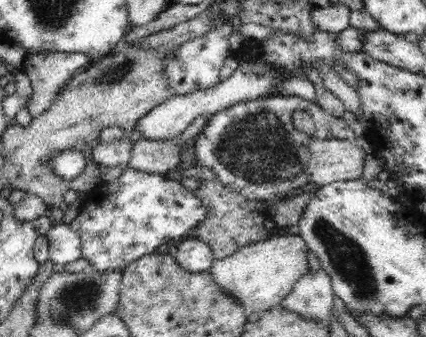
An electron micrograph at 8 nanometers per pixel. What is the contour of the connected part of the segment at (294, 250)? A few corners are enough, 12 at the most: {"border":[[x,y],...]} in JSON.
{"border":[[300,234],[270,236],[208,272],[249,316],[310,270]]}

